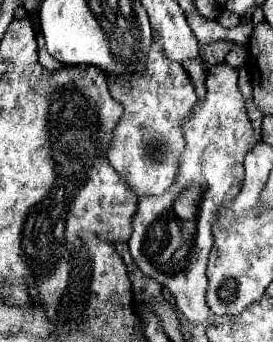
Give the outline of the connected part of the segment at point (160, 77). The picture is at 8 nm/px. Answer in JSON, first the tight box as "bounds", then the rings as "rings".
{"bounds":[107,36,197,196],"rings":[[[157,36],[153,40],[153,46],[151,46],[151,52],[149,52],[149,58],[147,58],[147,72],[143,76],[135,76],[133,80],[131,78],[123,80],[119,76],[107,74],[107,78],[109,78],[111,94],[125,108],[119,124],[113,130],[113,146],[109,150],[109,162],[115,166],[119,176],[127,182],[127,186],[137,196],[159,196],[159,194],[163,194],[171,188],[171,184],[175,182],[175,176],[177,176],[179,156],[185,148],[183,122],[185,122],[187,114],[191,112],[193,104],[197,102],[195,86],[193,86],[189,74],[185,72],[185,68],[181,64],[171,64],[163,56],[163,52],[159,52],[159,38]]]}

